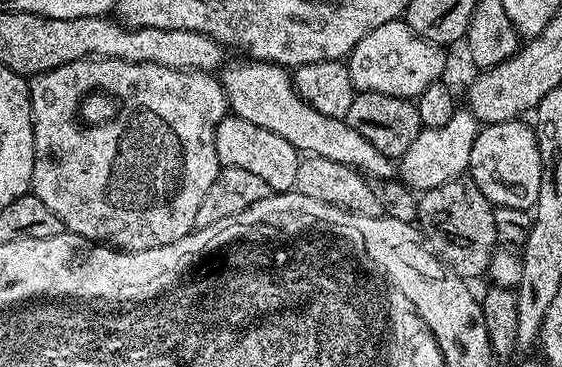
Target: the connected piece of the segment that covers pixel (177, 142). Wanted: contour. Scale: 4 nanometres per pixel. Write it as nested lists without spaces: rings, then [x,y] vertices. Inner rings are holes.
[[[88,58],[62,64],[49,70],[39,72],[30,77],[31,90],[31,121],[33,122],[33,146],[35,147],[35,165],[33,166],[33,178],[31,179],[31,192],[57,218],[61,218],[64,229],[88,242],[98,242],[103,246],[110,246],[121,252],[140,252],[141,250],[153,250],[161,246],[169,246],[169,242],[177,242],[177,238],[185,238],[195,228],[197,209],[201,207],[201,201],[205,194],[209,194],[209,186],[217,178],[220,170],[220,162],[215,149],[215,131],[217,126],[228,115],[227,95],[223,93],[222,83],[210,72],[193,72],[185,68],[170,68],[157,64],[138,64],[128,60],[109,60],[106,58]],[[90,92],[99,92],[104,97],[113,100],[113,112],[103,118],[89,122],[87,108],[82,104]]]

